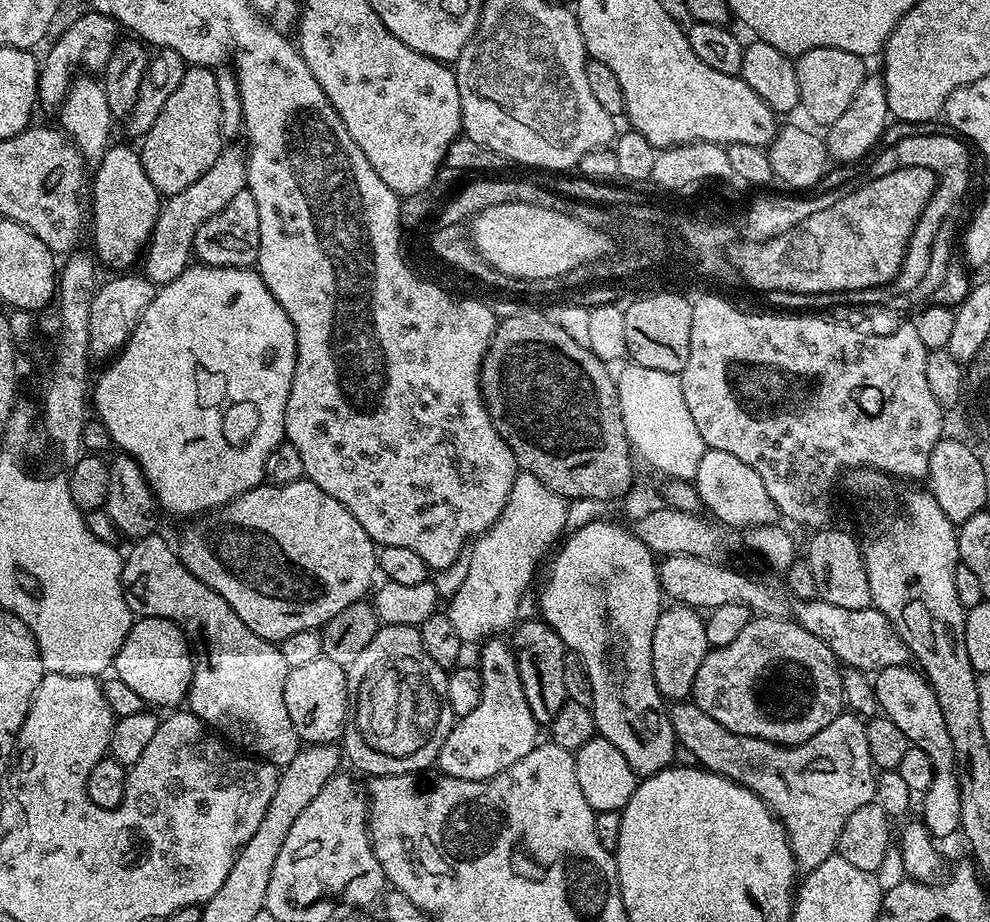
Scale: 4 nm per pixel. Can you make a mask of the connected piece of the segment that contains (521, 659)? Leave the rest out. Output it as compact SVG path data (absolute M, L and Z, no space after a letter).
M533 618L515 625L510 643L516 653L516 665L526 694L526 706L534 714L537 725L551 725L552 719L569 701L566 694L566 674L564 673L565 646L562 638L543 619Z

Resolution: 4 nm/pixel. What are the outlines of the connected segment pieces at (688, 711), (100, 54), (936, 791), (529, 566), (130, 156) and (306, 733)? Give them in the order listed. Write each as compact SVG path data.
M691 702L673 703L667 714L672 719L677 745L696 756L699 767L746 786L746 790L762 798L786 830L797 869L805 873L837 853L838 834L842 834L846 818L858 806L875 801L878 769L870 758L865 721L859 715L835 716L830 726L818 730L814 738L793 746L734 734L734 730L726 730Z
M85 11L85 16L80 16L64 33L60 36L60 41L45 54L44 60L39 65L40 82L38 85L38 100L41 105L52 110L59 109L65 98L68 96L68 87L72 85L74 71L79 64L85 64L88 70L103 70L110 62L112 51L116 49L118 43L118 25L115 20L111 20L106 14Z
M903 664L897 668L881 668L874 676L874 687L879 711L906 734L911 747L922 750L930 758L933 767L933 781L922 794L924 800L920 804L922 823L927 835L941 838L954 833L960 826L960 795L958 794L958 778L956 777L956 759L954 746L950 742L950 734L946 730L946 718L942 718L942 706L938 706L938 698L928 685L923 672L915 667Z
M520 472L517 473L514 486L511 487L510 498L507 499L507 504L500 512L500 518L495 521L488 529L486 533L476 538L471 545L469 551L469 566L468 573L466 575L466 579L464 579L462 586L460 586L460 590L456 592L450 599L446 606L446 611L448 617L450 618L450 622L453 623L454 628L456 629L458 636L461 640L461 643L468 644L468 642L474 642L474 644L491 637L493 634L498 634L500 630L506 629L508 626L513 627L516 622L516 609L522 597L529 593L528 586L531 584L534 574L536 572L536 568L543 558L544 554L561 539L561 536L565 533L565 524L566 524L566 514L567 514L568 502L564 499L563 496L558 495L557 492L550 490L546 485L542 482L538 482L538 478L534 477L534 475L529 472Z
M113 143L104 152L100 163L95 165L94 175L90 180L90 196L92 192L92 208L90 204L90 236L96 243L94 255L101 265L112 270L128 270L132 263L141 259L142 253L148 246L148 239L152 237L154 222L160 213L162 197L160 191L146 178L146 170L140 161L139 151L128 144Z
M319 656L314 662L294 666L286 674L286 714L305 745L336 744L348 722L348 673L345 665Z

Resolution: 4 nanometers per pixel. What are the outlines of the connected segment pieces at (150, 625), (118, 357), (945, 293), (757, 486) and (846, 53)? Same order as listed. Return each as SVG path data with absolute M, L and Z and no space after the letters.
M146 616L133 621L130 634L115 655L112 670L118 680L144 700L145 705L172 710L188 697L194 664L192 648L184 632L168 619Z
M193 263L185 272L178 274L176 280L163 285L157 291L146 314L142 314L138 326L132 331L132 337L107 364L108 369L97 380L95 377L94 387L90 392L91 407L109 431L111 443L116 448L120 447L117 449L123 455L133 456L138 462L150 490L156 496L157 505L163 511L165 508L176 516L192 518L197 514L210 512L213 508L222 508L242 493L261 487L265 483L268 459L285 439L284 415L296 365L296 335L286 310L282 310L259 271L252 268L212 268L208 264Z
M948 132L938 135L911 135L910 138L900 139L883 147L883 151L871 164L869 173L872 176L880 176L882 172L894 169L922 166L934 173L937 178L934 194L926 204L922 218L915 224L914 233L907 244L899 274L884 287L869 289L870 314L866 318L865 327L872 334L885 336L893 333L921 308L954 308L965 300L970 279L968 280L967 267L961 260L957 246L964 220L964 198L970 184L972 152L967 147L969 148L969 145L963 139Z
M710 448L702 454L694 487L700 495L701 505L705 509L708 507L722 523L729 524L732 528L747 530L760 524L777 523L778 513L774 498L770 498L762 478L758 478L757 472L750 470L746 462L734 458L734 454L726 454L726 450Z
M815 48L795 57L795 61L802 112L813 120L811 121L813 125L832 125L849 109L850 102L854 100L854 94L858 92L858 86L862 86L866 75L865 57L850 54L850 50Z

